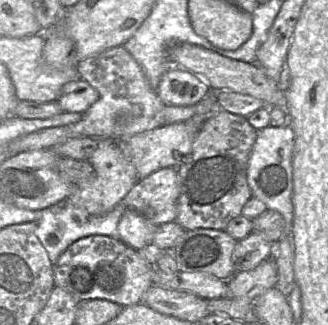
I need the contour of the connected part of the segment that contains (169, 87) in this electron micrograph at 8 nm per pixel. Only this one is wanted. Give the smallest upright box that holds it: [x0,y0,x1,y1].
[157,67,210,106]

